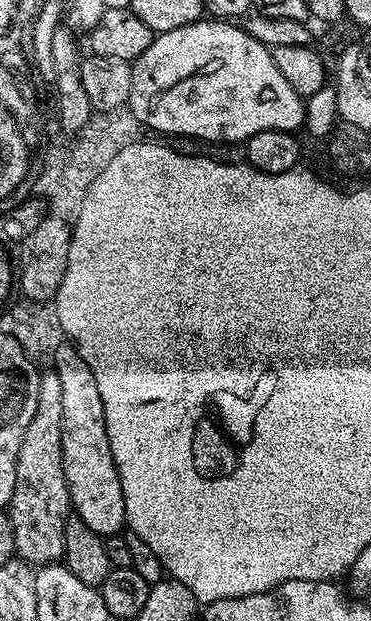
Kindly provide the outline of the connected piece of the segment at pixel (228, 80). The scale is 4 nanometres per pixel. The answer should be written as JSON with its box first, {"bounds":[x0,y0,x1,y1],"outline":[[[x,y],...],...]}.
{"bounds":[127,19,306,143],"outline":[[[202,19],[187,27],[175,27],[175,31],[158,33],[151,47],[147,47],[132,66],[131,95],[127,107],[146,130],[154,129],[160,135],[178,133],[208,141],[244,143],[259,131],[293,133],[305,124],[306,102],[297,94],[295,87],[283,79],[269,48],[259,43],[240,24],[225,19]]]}

